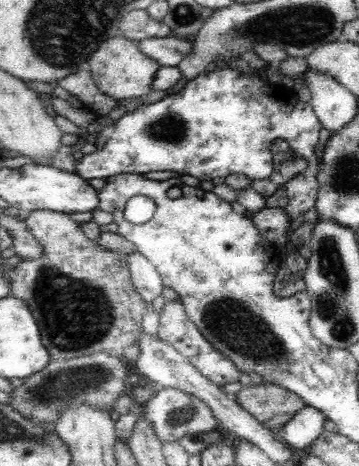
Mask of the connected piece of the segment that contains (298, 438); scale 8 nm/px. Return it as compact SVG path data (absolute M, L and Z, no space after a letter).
M304 406L288 423L282 428L282 437L288 447L296 449L308 449L322 431L324 431L324 421L326 416L314 407Z

